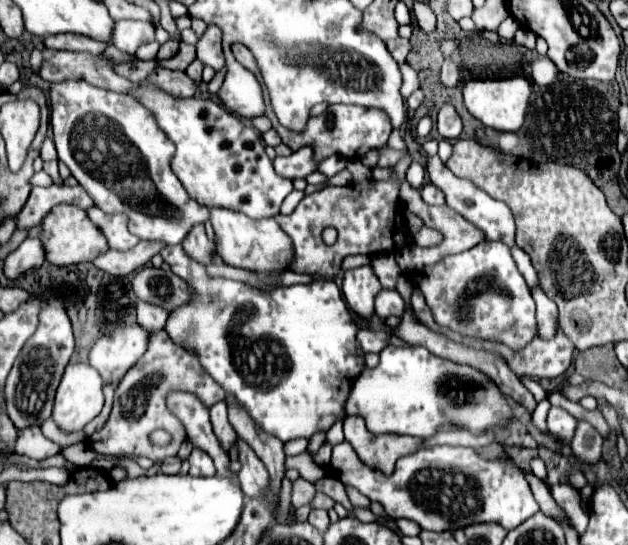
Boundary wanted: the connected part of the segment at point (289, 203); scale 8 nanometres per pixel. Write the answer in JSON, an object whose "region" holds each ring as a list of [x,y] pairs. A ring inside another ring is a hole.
{"region":[[[292,190],[292,194],[284,200],[284,204],[282,204],[282,214],[290,214],[294,208],[296,208],[296,204],[302,200],[302,196],[304,196],[304,192],[298,192],[298,190]]]}

